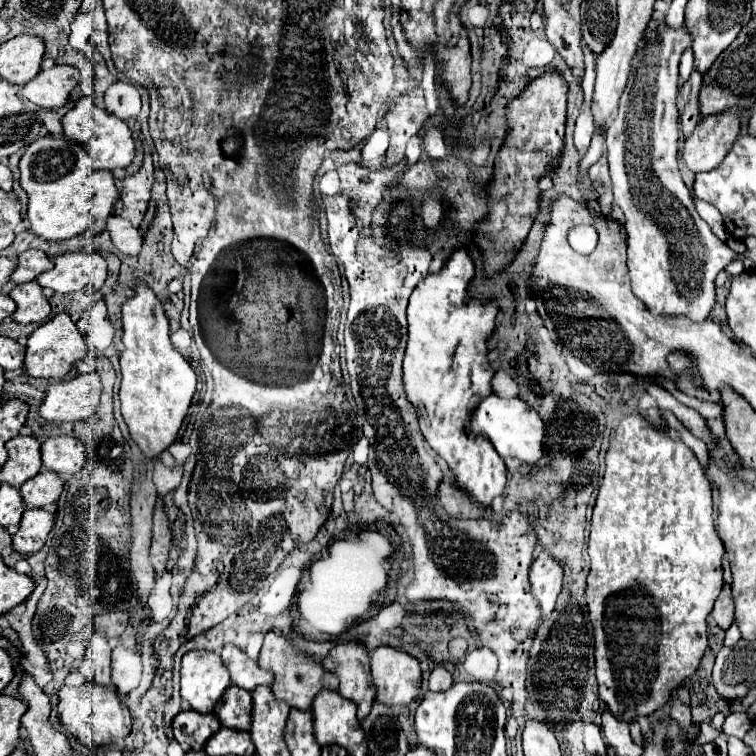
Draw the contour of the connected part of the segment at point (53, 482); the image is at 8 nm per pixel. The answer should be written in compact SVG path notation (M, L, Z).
M49 470L39 472L35 478L21 486L21 496L27 508L45 508L59 500L63 492L63 480Z

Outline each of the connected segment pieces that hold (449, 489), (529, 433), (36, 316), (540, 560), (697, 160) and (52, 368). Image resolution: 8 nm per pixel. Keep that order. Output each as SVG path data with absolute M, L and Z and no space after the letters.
M449 474L439 482L437 498L451 518L479 518L483 514L479 506L473 506L473 502L469 502L469 498L465 498L465 494L461 494L457 486L453 486L453 478Z
M497 394L487 396L485 400L481 400L477 410L473 412L469 430L475 436L485 436L495 446L495 450L499 452L501 458L511 456L511 458L519 458L521 462L527 462L527 464L537 464L537 460L543 456L543 452L541 452L543 422L541 422L539 414L519 398L507 400L507 398L499 398Z
M35 280L13 286L13 290L9 292L9 298L17 304L17 310L11 314L15 322L21 322L21 324L41 322L51 312L51 306L47 298L43 296L41 286Z
M539 552L529 570L529 578L531 578L531 594L539 602L541 614L545 616L551 614L555 608L555 600L561 592L563 568L549 552Z
M729 110L703 118L695 126L693 134L683 144L683 162L693 174L709 172L723 162L739 134L739 120L741 114Z
M57 314L53 320L41 324L31 332L25 352L25 372L35 378L61 378L71 370L75 362L87 354L87 350L87 342L77 324L67 314Z

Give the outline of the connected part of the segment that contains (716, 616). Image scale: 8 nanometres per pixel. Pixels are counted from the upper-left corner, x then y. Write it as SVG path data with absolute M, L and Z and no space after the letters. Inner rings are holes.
M725 584L719 598L715 600L715 608L711 612L713 620L717 622L717 626L721 626L723 630L727 630L733 624L733 612L735 612L735 602L733 602L733 592L731 586Z

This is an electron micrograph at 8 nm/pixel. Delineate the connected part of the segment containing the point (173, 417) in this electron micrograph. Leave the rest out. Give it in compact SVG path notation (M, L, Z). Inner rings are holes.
M137 280L133 286L133 296L121 306L123 314L123 352L119 356L121 364L121 414L129 428L131 438L143 450L143 454L155 458L159 452L169 448L181 422L187 414L195 392L195 372L191 364L171 346L169 322L157 294L143 282Z

